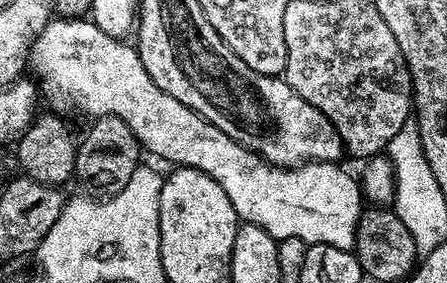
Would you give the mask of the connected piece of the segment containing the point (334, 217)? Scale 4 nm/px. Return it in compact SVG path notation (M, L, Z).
M55 17L50 23L45 25L45 29L36 37L35 44L31 46L31 55L29 58L30 70L35 70L34 78L37 80L38 90L41 92L44 100L48 99L52 103L54 110L59 113L65 112L66 107L76 107L79 111L84 111L90 117L98 117L103 115L115 115L125 121L129 125L129 129L136 135L136 141L144 152L149 156L156 155L159 159L171 163L175 167L192 167L201 173L205 173L209 177L213 177L213 181L217 181L217 185L221 185L221 189L225 189L225 197L229 197L229 202L233 204L233 209L240 217L243 223L252 223L261 229L265 229L265 233L269 233L276 239L284 239L285 237L297 237L306 243L324 243L325 245L333 245L333 249L345 249L354 252L355 234L357 233L357 221L361 217L361 213L365 209L365 196L361 190L361 183L358 178L355 179L346 171L345 168L339 167L338 162L334 163L302 163L300 167L277 167L274 163L267 162L257 153L253 153L248 147L242 147L237 141L233 141L233 137L229 137L225 133L221 133L221 129L217 129L217 125L213 125L209 121L205 121L205 117L198 115L193 109L189 109L185 105L181 105L181 101L177 101L177 97L169 97L169 93L165 93L165 89L161 89L157 85L157 81L153 81L153 77L149 77L149 73L145 73L145 65L141 65L141 57L138 50L134 46L130 47L130 42L114 39L109 37L107 33L101 33L101 29L97 29L97 25L91 22L87 17Z

